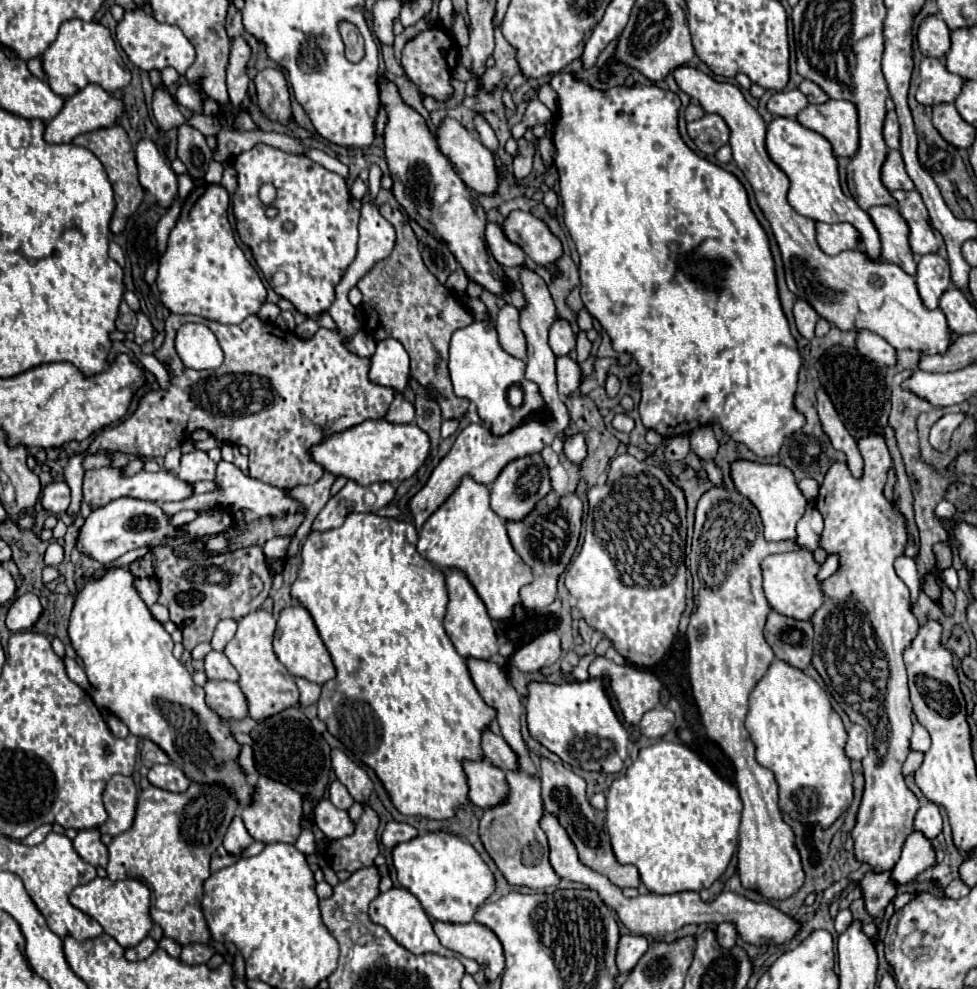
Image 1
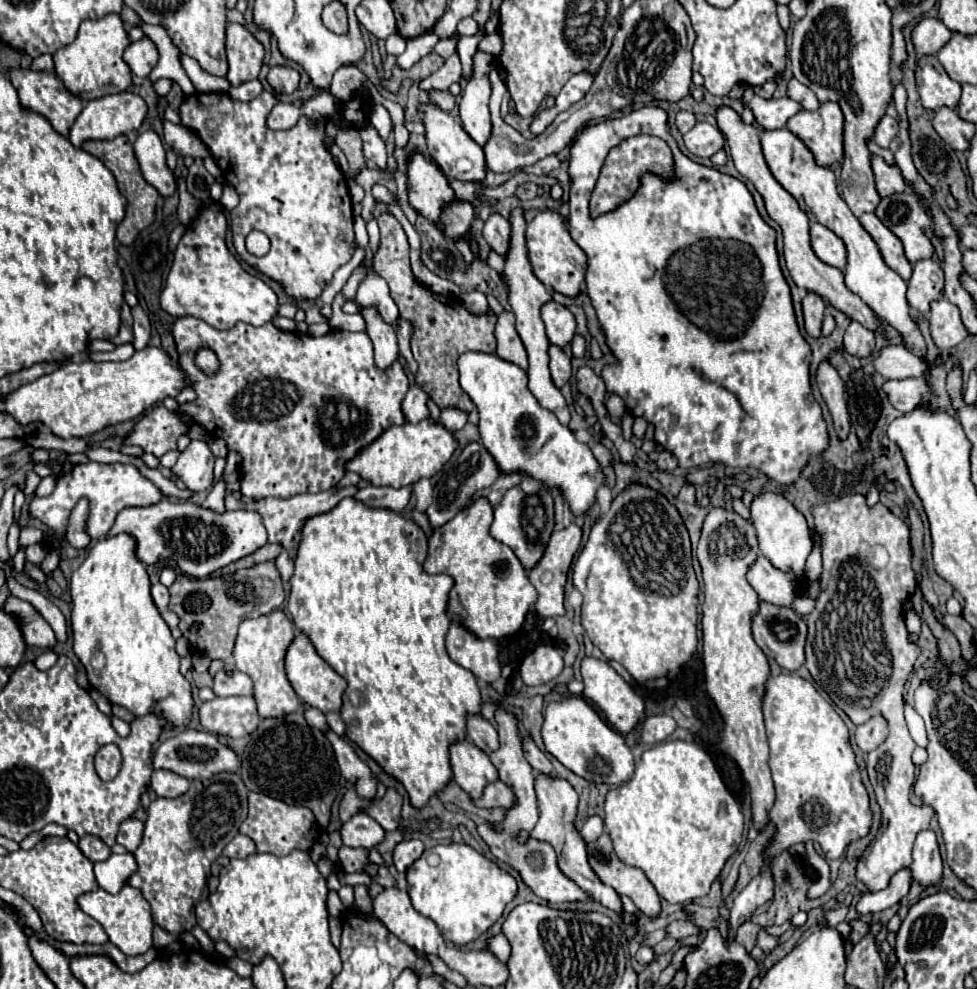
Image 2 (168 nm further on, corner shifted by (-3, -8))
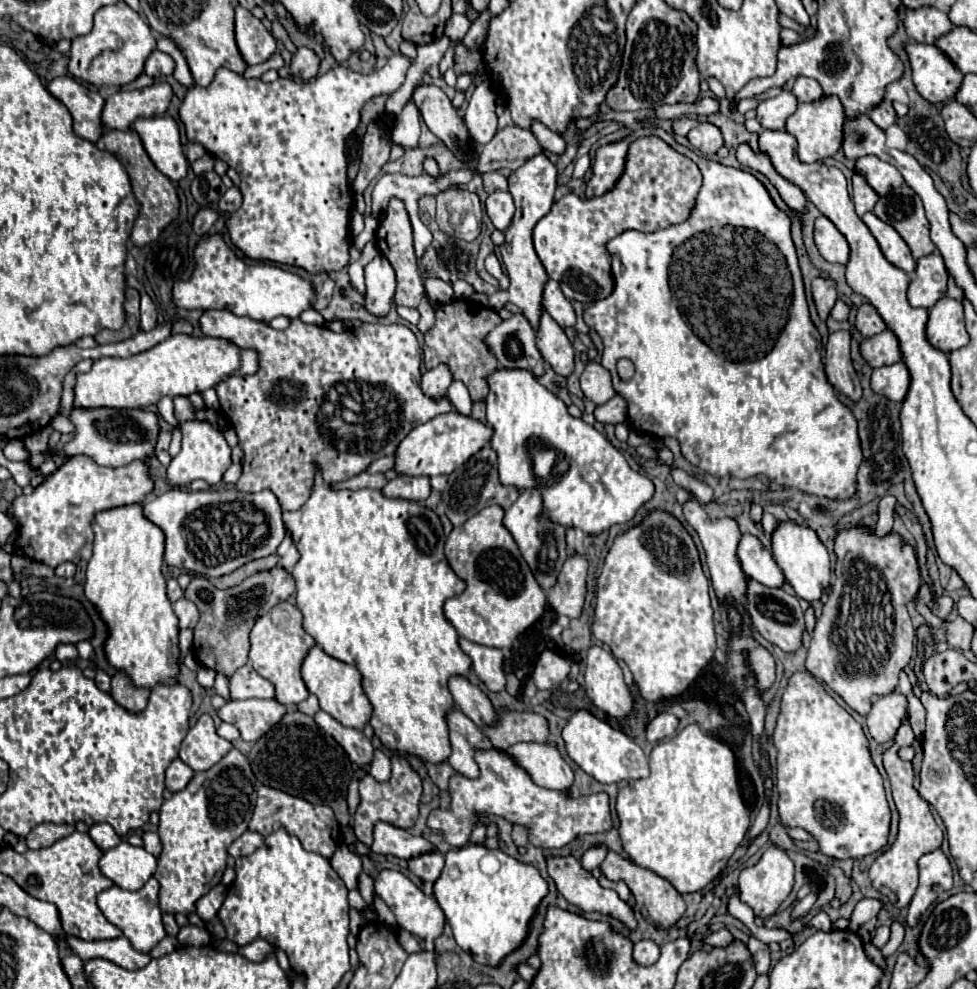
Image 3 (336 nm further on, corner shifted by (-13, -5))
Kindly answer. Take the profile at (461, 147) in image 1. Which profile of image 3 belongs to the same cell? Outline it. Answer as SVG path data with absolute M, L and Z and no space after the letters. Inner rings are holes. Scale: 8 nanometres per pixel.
M423 83L415 89L413 103L421 111L429 131L435 133L447 149L455 149L463 155L475 155L473 139L443 89Z

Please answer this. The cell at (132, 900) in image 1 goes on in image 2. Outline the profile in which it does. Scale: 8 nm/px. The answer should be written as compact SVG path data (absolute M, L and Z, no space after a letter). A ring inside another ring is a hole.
M125 886L119 894L109 894L105 890L97 890L97 892L87 892L81 894L77 898L81 910L85 914L89 914L91 918L95 918L103 930L107 932L109 940L125 954L125 956L137 956L137 954L145 954L153 942L151 942L151 932L153 932L153 920L151 920L151 908L147 904L147 900L143 898L143 894L137 888Z

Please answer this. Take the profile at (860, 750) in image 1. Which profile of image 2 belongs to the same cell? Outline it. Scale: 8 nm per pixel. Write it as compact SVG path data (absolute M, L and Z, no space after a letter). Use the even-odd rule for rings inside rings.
M875 714L871 716L865 724L857 726L855 730L855 742L863 752L871 752L875 750L879 744L883 744L883 740L887 740L887 722L883 720L883 716Z

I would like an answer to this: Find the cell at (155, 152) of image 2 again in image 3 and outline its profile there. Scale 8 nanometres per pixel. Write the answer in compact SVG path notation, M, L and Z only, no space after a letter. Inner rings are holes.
M171 117L137 119L133 129L139 133L153 165L171 181L181 181L187 175L189 161L183 155L179 127Z

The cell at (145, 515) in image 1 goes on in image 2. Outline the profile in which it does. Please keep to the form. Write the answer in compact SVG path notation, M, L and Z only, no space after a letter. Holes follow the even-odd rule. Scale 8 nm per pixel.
M163 498L161 502L145 508L125 508L119 512L113 528L109 530L109 536L129 532L137 540L137 558L145 564L157 564L159 560L173 560L181 568L183 574L193 578L207 578L215 570L253 554L263 544L267 544L267 530L263 528L263 518L257 512L249 510L225 510L225 512L213 512L207 508L201 508L193 502L169 502Z

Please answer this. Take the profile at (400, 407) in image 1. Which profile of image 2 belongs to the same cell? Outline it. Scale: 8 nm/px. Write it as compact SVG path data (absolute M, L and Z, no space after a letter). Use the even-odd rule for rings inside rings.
M413 384L403 400L403 414L407 418L407 422L417 424L419 420L429 416L429 408L427 408L427 392L423 392L423 388L419 388L417 384Z

